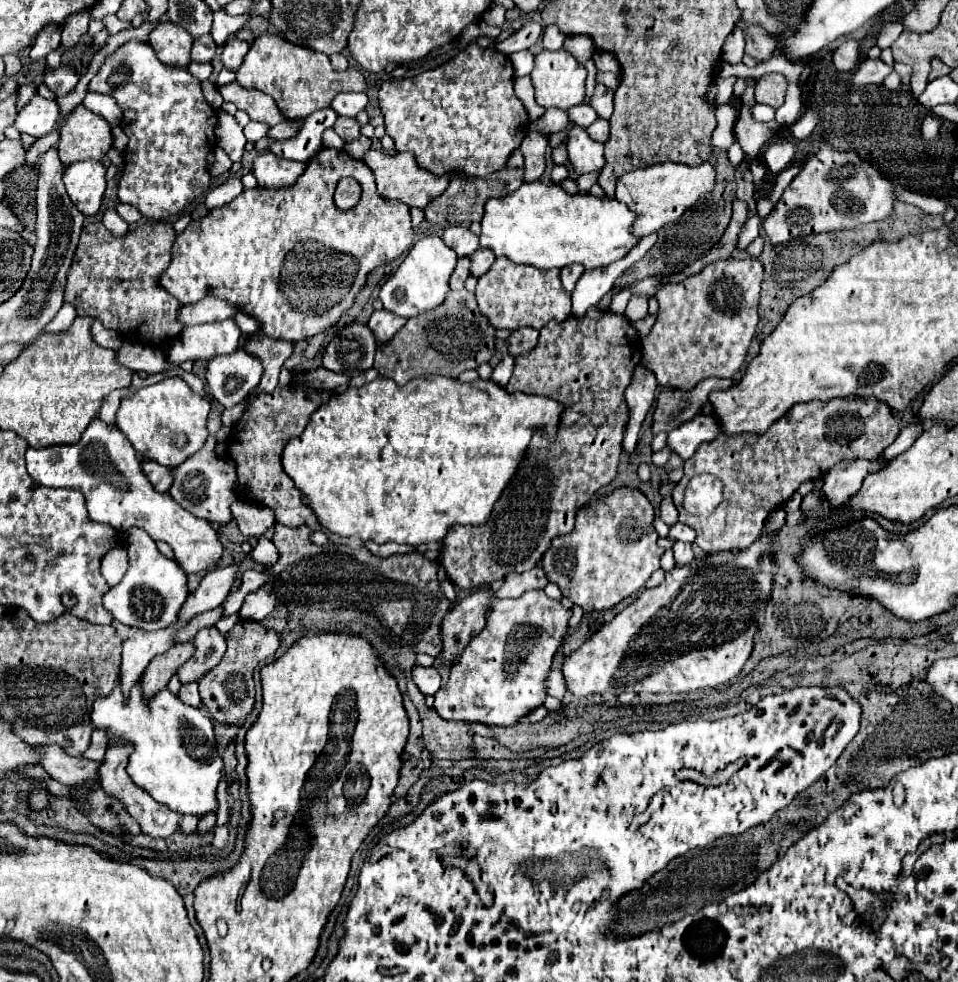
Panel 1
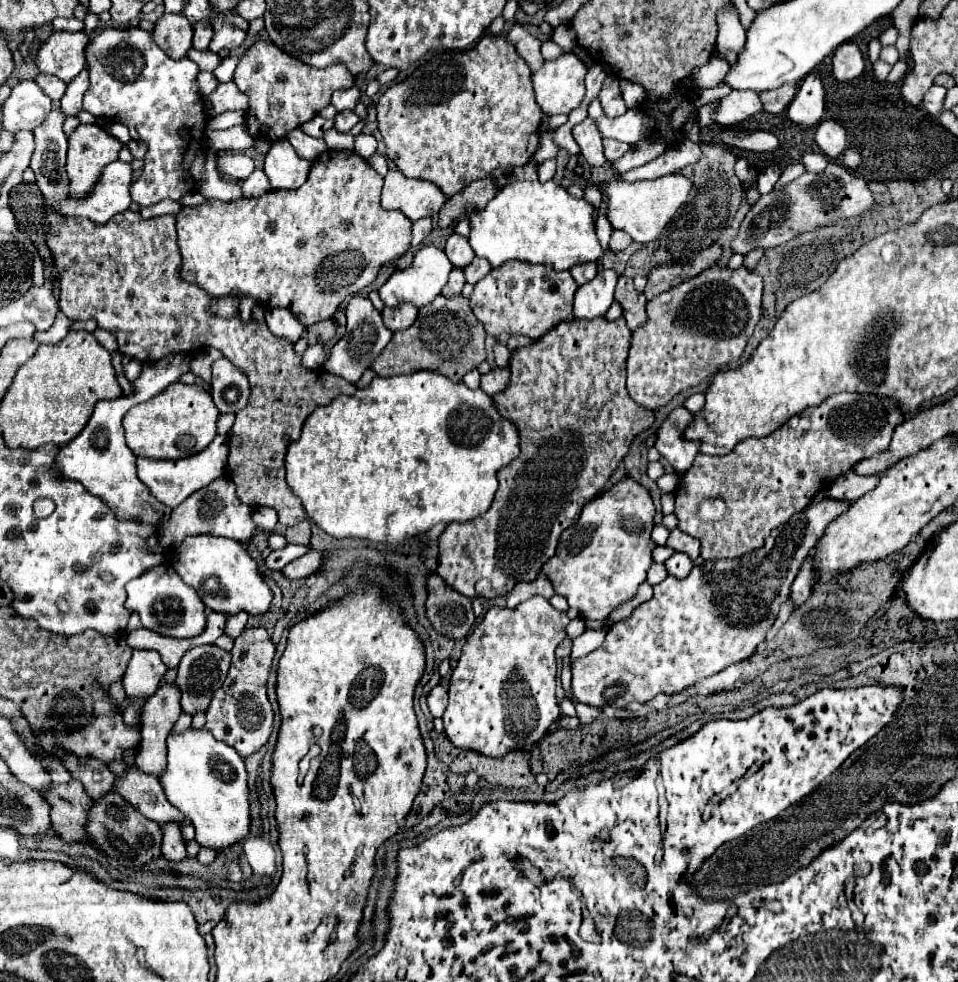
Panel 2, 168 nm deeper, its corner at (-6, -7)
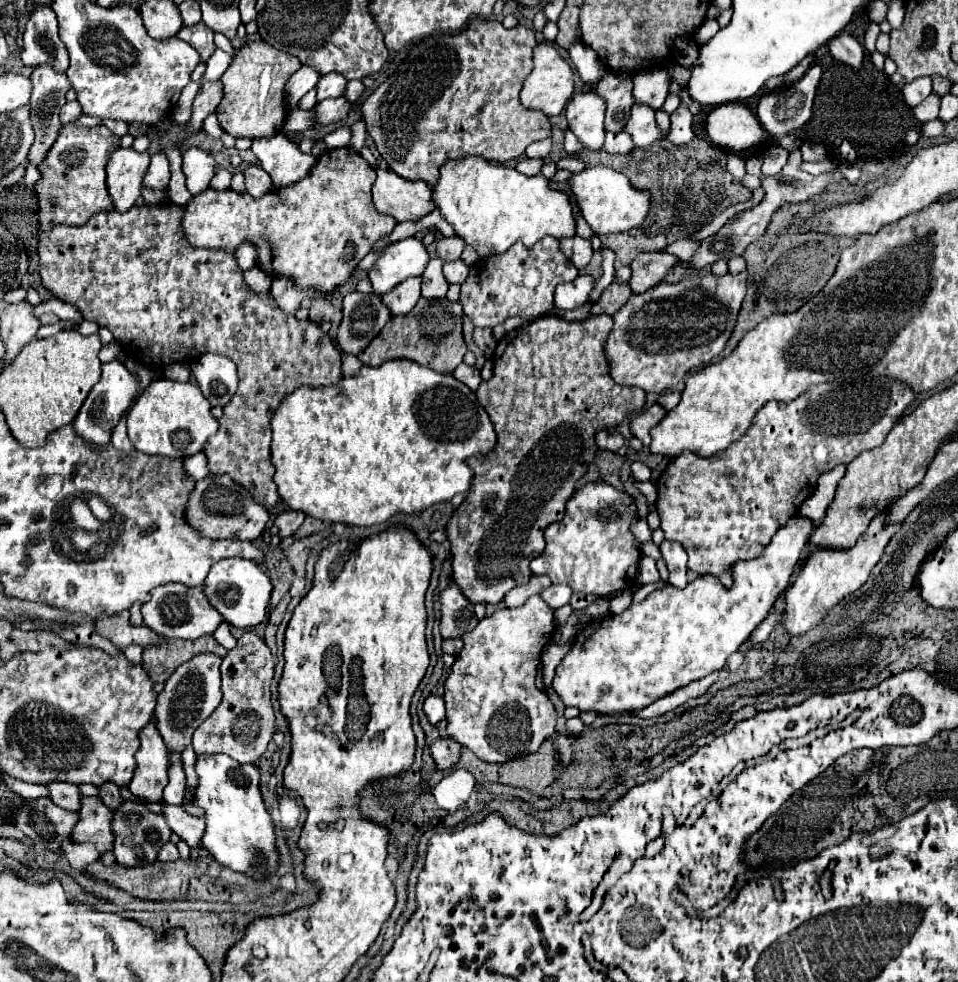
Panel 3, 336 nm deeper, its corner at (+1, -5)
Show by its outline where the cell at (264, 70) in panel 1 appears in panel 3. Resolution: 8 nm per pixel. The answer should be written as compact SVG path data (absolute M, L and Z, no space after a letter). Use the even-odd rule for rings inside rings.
M250 40L246 42L232 58L228 70L222 74L222 90L224 98L216 108L218 122L224 132L234 138L264 138L274 136L280 132L286 106L284 106L284 84L288 82L290 74L300 68L296 56L280 52L278 48L266 44L264 40Z

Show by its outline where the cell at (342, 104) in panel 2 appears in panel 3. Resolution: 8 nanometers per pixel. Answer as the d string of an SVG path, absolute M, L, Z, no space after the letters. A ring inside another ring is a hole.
M330 72L330 74L322 74L318 84L316 84L316 98L318 100L326 100L326 98L338 98L344 94L346 88L346 78Z

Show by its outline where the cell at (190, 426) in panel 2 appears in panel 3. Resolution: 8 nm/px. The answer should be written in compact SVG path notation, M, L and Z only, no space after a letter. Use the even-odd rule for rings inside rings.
M168 378L154 380L128 416L130 442L144 454L188 458L194 452L200 452L216 430L218 420L212 416L212 404L206 396L202 396L198 384L194 382L174 382Z

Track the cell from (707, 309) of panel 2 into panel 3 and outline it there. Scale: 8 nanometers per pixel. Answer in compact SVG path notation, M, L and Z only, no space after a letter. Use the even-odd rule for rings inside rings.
M740 272L736 276L726 274L720 278L712 274L688 276L678 284L658 284L648 292L632 294L628 302L618 312L614 312L614 326L604 342L604 354L608 358L610 376L622 386L636 386L644 392L662 394L664 390L676 386L690 370L710 364L710 360L724 350L734 330L740 304L746 294L746 278L748 272Z

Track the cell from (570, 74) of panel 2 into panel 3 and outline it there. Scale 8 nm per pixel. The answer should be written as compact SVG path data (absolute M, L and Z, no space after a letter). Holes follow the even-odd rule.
M550 42L536 44L532 60L534 60L534 68L520 90L520 102L526 108L542 110L548 116L556 116L564 110L564 106L568 104L568 100L574 92L574 72L570 68L570 64L562 58L562 54L556 50L556 46L552 46Z

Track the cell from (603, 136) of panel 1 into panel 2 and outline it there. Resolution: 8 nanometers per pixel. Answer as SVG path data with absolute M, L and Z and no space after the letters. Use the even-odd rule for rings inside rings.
M603 140L603 148L605 148L605 158L609 162L619 160L631 146L625 142L617 142L617 140Z

